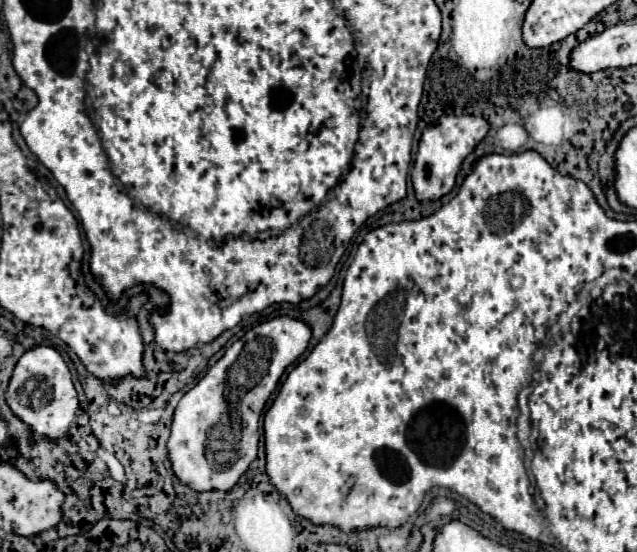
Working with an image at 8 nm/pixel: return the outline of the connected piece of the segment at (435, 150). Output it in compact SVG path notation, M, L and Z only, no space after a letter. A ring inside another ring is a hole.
M444 115L438 119L438 123L426 127L418 145L416 163L412 167L412 183L414 183L416 199L434 201L450 193L456 183L460 165L476 149L476 145L488 135L488 131L490 131L490 123L484 117L476 117L476 115L460 115L460 117Z

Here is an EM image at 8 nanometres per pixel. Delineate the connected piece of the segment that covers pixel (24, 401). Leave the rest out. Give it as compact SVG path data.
M34 345L32 349L24 351L12 373L6 397L10 409L20 419L30 423L34 437L48 437L48 439L64 437L80 409L70 369L62 359L62 355L48 345Z

